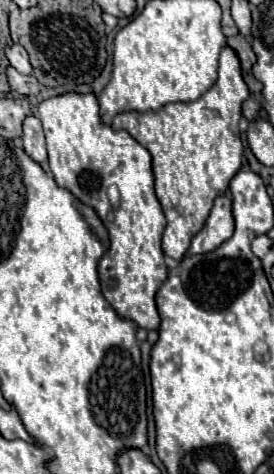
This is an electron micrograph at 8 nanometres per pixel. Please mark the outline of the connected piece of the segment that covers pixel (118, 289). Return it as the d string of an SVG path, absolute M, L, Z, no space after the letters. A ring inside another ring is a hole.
M95 94L53 96L37 104L35 112L43 124L49 168L57 186L91 206L109 232L111 246L99 262L99 280L105 300L113 306L117 316L145 330L157 330L159 312L155 294L167 280L165 254L161 250L161 234L167 222L153 188L151 154L125 130L115 132L111 126L101 124ZM111 184L121 192L119 208L111 208L107 200L105 190Z

